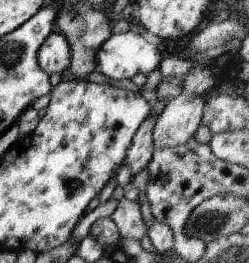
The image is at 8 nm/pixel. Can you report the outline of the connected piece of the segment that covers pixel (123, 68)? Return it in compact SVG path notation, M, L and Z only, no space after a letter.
M129 29L125 33L112 34L97 48L95 54L95 70L106 78L113 80L129 80L135 74L147 76L151 70L157 68L157 64L162 60L157 45L147 42L143 36L131 32Z

